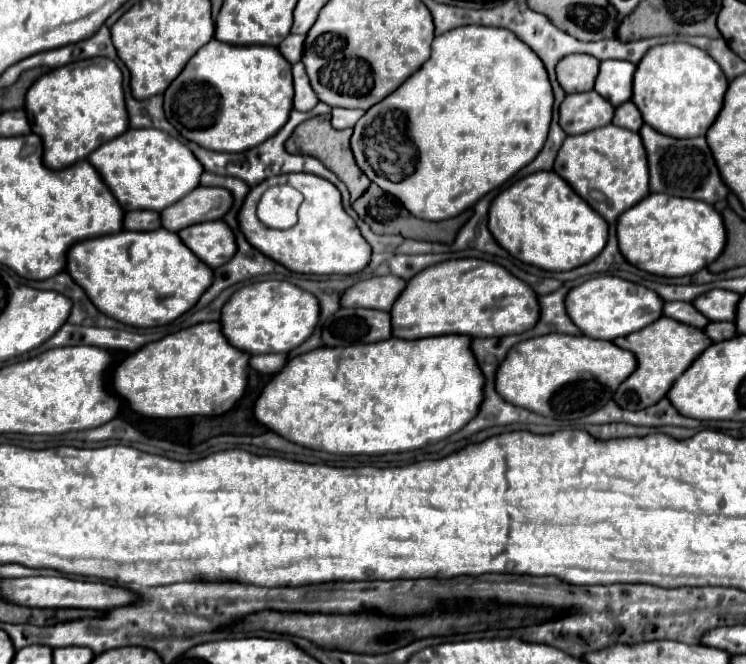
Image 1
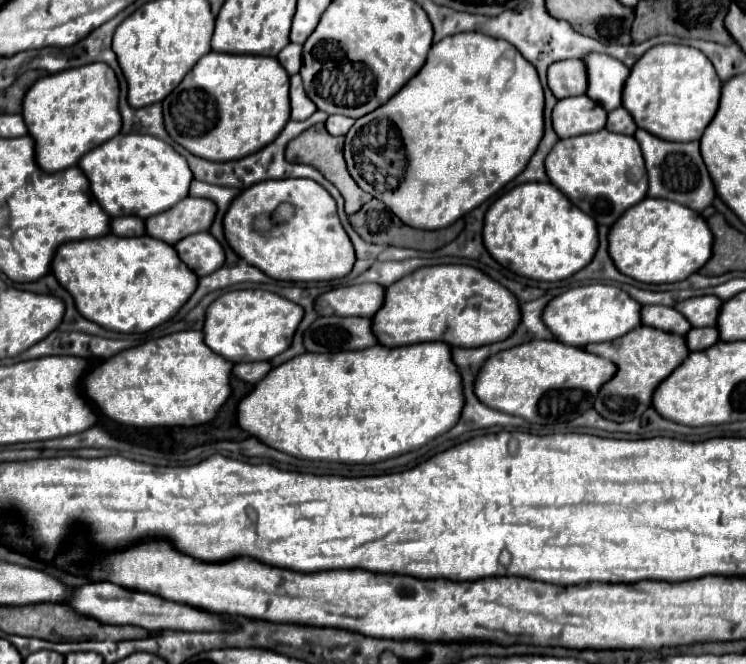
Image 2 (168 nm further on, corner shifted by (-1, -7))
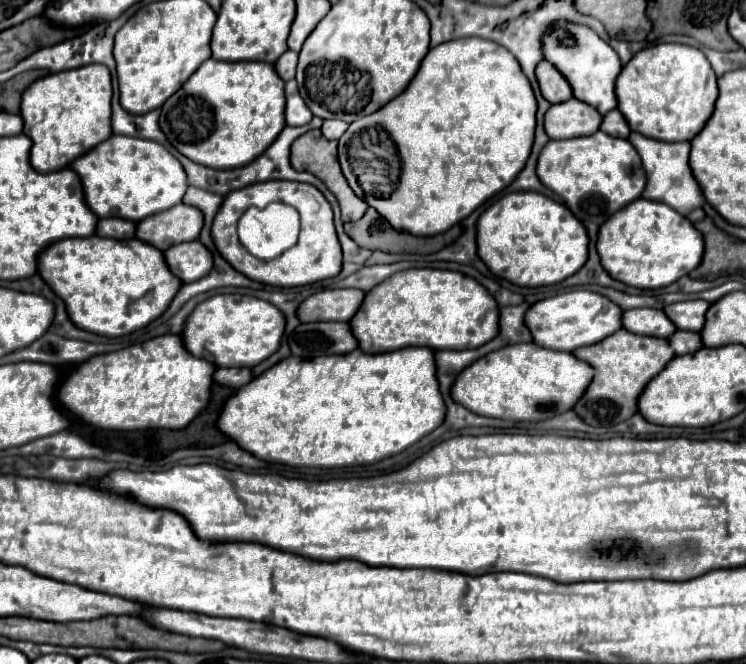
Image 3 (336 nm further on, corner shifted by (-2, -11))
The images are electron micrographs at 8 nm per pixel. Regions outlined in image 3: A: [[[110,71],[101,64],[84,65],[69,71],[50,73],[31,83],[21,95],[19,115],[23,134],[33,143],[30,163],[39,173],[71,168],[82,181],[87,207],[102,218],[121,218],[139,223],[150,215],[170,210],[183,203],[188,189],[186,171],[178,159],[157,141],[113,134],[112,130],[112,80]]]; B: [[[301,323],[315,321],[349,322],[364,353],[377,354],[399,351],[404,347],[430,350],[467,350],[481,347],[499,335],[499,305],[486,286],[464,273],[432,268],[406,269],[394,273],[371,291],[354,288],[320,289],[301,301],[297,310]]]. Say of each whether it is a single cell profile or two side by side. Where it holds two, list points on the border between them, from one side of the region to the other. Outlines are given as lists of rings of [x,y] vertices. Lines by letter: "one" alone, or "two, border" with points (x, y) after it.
A: two, border (112, 134), (80, 155), (70, 166)
B: two, border (366, 292), (361, 305), (349, 321)

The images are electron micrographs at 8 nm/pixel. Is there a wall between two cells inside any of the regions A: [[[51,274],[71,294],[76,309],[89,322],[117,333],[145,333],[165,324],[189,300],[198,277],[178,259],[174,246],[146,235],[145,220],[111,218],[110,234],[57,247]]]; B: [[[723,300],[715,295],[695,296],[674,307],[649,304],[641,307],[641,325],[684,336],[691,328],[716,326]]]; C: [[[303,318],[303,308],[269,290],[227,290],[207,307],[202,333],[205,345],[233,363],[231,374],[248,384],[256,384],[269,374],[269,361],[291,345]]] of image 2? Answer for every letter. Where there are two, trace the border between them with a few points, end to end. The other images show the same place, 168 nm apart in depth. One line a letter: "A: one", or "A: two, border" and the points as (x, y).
A: two, border (110, 234), (117, 234), (119, 236), (145, 234)
B: two, border (674, 307), (683, 317), (692, 327)
C: two, border (268, 362), (266, 360), (259, 360), (236, 362), (234, 364)

